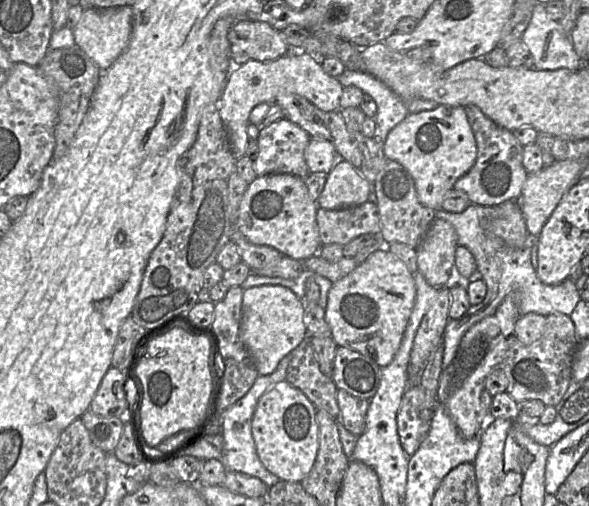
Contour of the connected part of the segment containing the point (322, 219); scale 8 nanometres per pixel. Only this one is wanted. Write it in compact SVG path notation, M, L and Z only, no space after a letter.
M367 201L356 207L339 210L318 208L316 221L322 245L335 243L344 246L356 237L364 234L379 235L381 231L378 208L372 201Z

